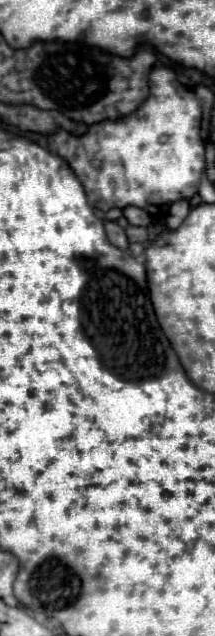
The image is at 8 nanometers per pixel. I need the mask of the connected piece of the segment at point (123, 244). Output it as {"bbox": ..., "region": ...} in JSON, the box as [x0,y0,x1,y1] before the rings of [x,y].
{"bbox":[105,221,129,251],"region":[[[105,221],[105,231],[107,231],[107,239],[111,245],[127,251],[129,249],[129,241],[125,237],[125,231],[115,223],[115,221]]]}

